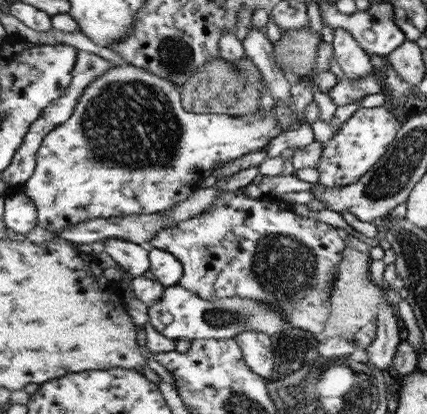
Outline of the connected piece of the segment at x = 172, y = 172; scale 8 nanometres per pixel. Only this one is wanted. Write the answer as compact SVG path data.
M115 65L110 68L103 76L100 76L91 86L88 86L79 99L73 116L56 126L47 136L45 136L39 152L37 153L37 166L33 177L22 186L24 193L29 196L36 203L38 210L38 226L53 234L59 234L61 231L69 230L71 226L81 224L81 222L97 221L97 220L120 220L123 217L130 217L139 214L156 214L171 210L173 206L180 205L183 201L189 200L192 195L200 187L200 183L213 171L219 164L237 160L249 152L255 150L262 150L269 144L269 140L273 140L275 136L281 134L281 130L288 130L290 124L297 117L303 122L303 114L305 108L313 102L313 94L315 94L315 84L313 84L313 77L315 72L311 72L309 76L302 76L296 85L292 87L292 100L286 102L288 106L277 106L275 113L276 118L271 115L249 114L247 116L229 116L228 114L195 114L188 111L182 102L181 87L172 80L163 78L161 75L153 74L152 71L135 66L135 65Z

